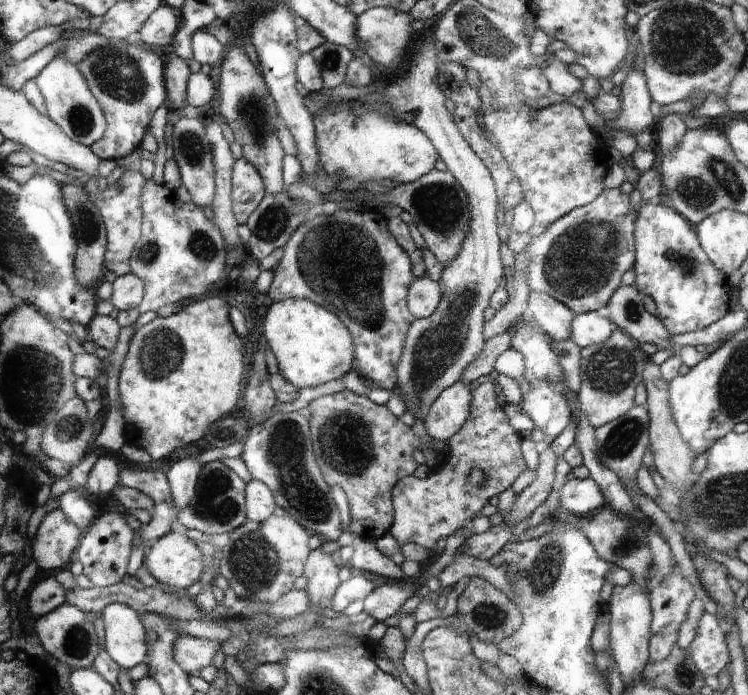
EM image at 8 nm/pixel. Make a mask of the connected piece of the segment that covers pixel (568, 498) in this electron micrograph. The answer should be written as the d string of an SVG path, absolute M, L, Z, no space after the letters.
M575 477L569 478L569 481L560 488L558 494L559 506L568 514L581 516L586 512L594 512L600 506L606 506L602 492L597 488L596 482L589 477L580 480Z

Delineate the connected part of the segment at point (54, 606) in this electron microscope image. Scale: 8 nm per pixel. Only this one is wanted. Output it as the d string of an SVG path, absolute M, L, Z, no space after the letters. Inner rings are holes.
M54 577L36 582L29 597L31 612L37 620L49 616L67 603L66 588Z

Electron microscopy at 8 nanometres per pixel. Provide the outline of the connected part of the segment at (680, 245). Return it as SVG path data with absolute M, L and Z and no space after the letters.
M646 204L637 210L636 226L633 228L633 240L636 242L635 272L636 288L646 294L655 305L655 316L672 334L678 336L687 332L704 330L712 322L720 320L730 310L730 288L728 274L710 261L705 250L698 244L697 232L686 222L686 218L676 213L666 204L654 206Z

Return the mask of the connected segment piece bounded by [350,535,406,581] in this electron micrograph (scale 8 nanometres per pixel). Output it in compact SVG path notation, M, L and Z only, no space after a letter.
M353 536L354 555L350 561L350 567L357 572L373 573L392 580L401 580L405 577L400 566L379 552L372 542L361 540L358 536Z

